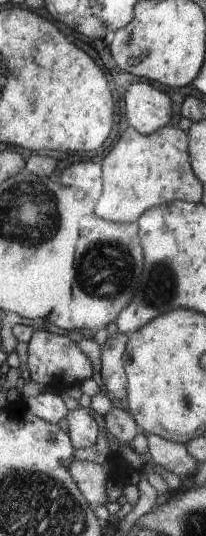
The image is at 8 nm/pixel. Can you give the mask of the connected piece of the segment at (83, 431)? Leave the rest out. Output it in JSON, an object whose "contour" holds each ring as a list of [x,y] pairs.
{"contour":[[[84,403],[78,408],[70,410],[66,418],[69,423],[68,433],[72,438],[72,445],[76,446],[76,449],[86,449],[96,443],[98,423]]]}

